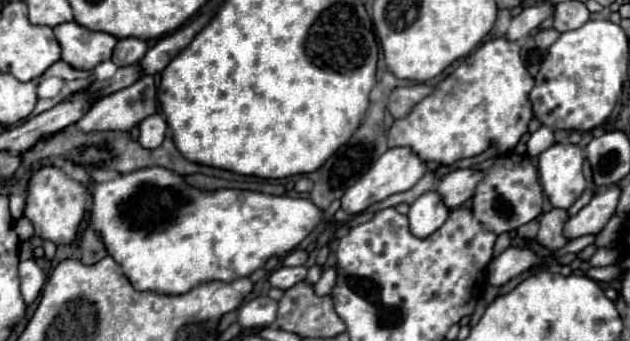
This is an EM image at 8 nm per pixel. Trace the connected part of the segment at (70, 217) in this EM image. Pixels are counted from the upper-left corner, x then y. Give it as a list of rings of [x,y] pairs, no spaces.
[[[43,167],[29,181],[27,207],[25,207],[23,215],[27,219],[31,219],[37,237],[49,239],[55,245],[71,243],[75,239],[77,227],[83,219],[89,189],[91,189],[91,183],[79,183],[57,167]]]

